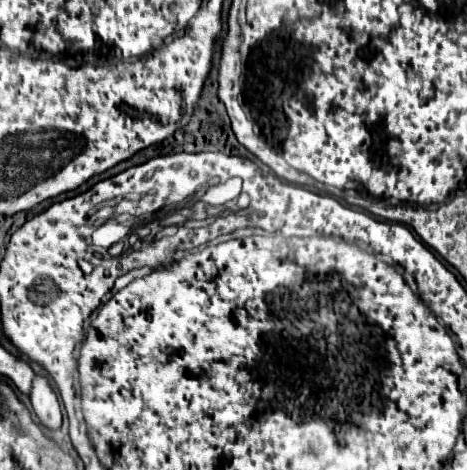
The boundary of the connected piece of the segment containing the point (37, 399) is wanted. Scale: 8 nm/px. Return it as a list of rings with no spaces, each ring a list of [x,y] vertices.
[[[35,375],[33,387],[31,387],[31,403],[33,411],[41,419],[41,423],[49,429],[59,429],[61,427],[61,409],[57,395],[53,387],[49,385],[49,379],[43,375]]]

